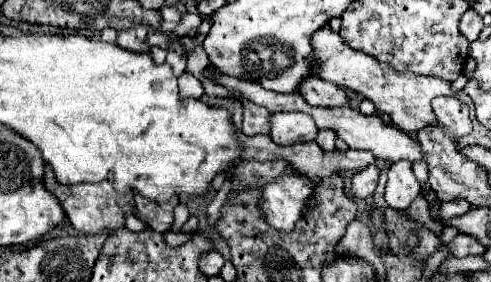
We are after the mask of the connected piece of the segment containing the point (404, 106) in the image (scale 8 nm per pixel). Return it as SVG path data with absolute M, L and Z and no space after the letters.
M330 24L322 26L318 32L314 32L312 36L312 58L310 58L310 72L326 82L332 82L340 88L348 88L352 92L362 94L366 100L370 100L380 112L388 114L392 124L408 134L418 132L420 128L426 126L434 126L436 118L432 112L432 98L436 96L456 96L460 98L464 104L468 104L472 108L472 100L468 94L464 92L452 92L450 90L450 82L440 80L440 78L428 78L428 76L416 76L412 72L398 72L388 64L378 62L376 58L372 58L370 54L358 52L348 48L340 34L332 32Z

